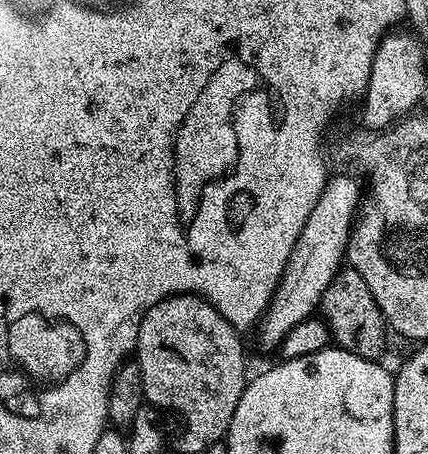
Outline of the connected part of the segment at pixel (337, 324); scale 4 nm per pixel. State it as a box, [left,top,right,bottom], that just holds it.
[318,268,389,361]

